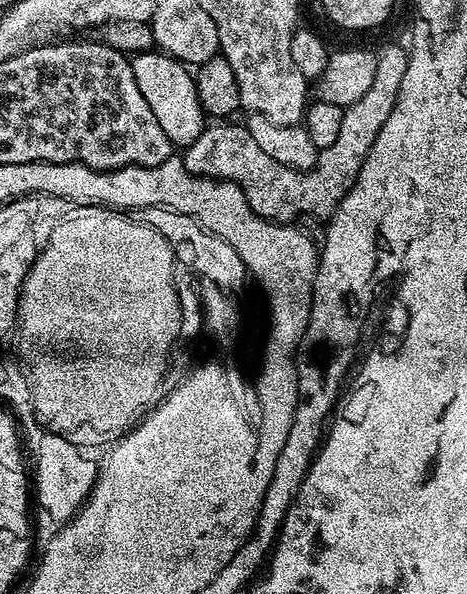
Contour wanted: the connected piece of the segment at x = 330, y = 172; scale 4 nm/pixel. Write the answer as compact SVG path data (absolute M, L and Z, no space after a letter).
M388 45L384 50L379 50L370 88L362 99L358 99L358 103L345 108L338 139L334 139L330 147L317 152L313 169L291 169L270 159L270 155L266 155L266 151L254 143L254 135L250 135L243 124L228 125L232 123L212 123L205 127L202 135L198 135L198 139L183 150L184 168L198 177L232 181L257 211L273 209L276 213L285 213L288 219L292 219L295 213L313 213L316 217L327 218L336 212L341 199L356 182L366 155L370 155L370 147L374 147L374 139L378 139L378 131L382 131L382 123L390 119L398 87L402 87L402 75L406 75L407 62L408 49L405 46Z

